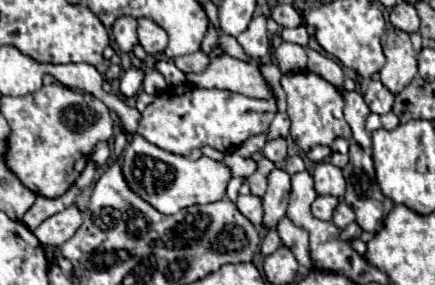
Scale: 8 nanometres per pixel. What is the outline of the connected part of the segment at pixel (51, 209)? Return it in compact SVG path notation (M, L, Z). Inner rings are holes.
M73 185L65 195L49 199L49 197L37 197L35 203L31 205L31 209L23 215L23 223L33 231L41 221L45 221L47 217L51 217L53 213L59 213L61 209L67 209L69 205L75 203L77 195L79 195L79 187Z

